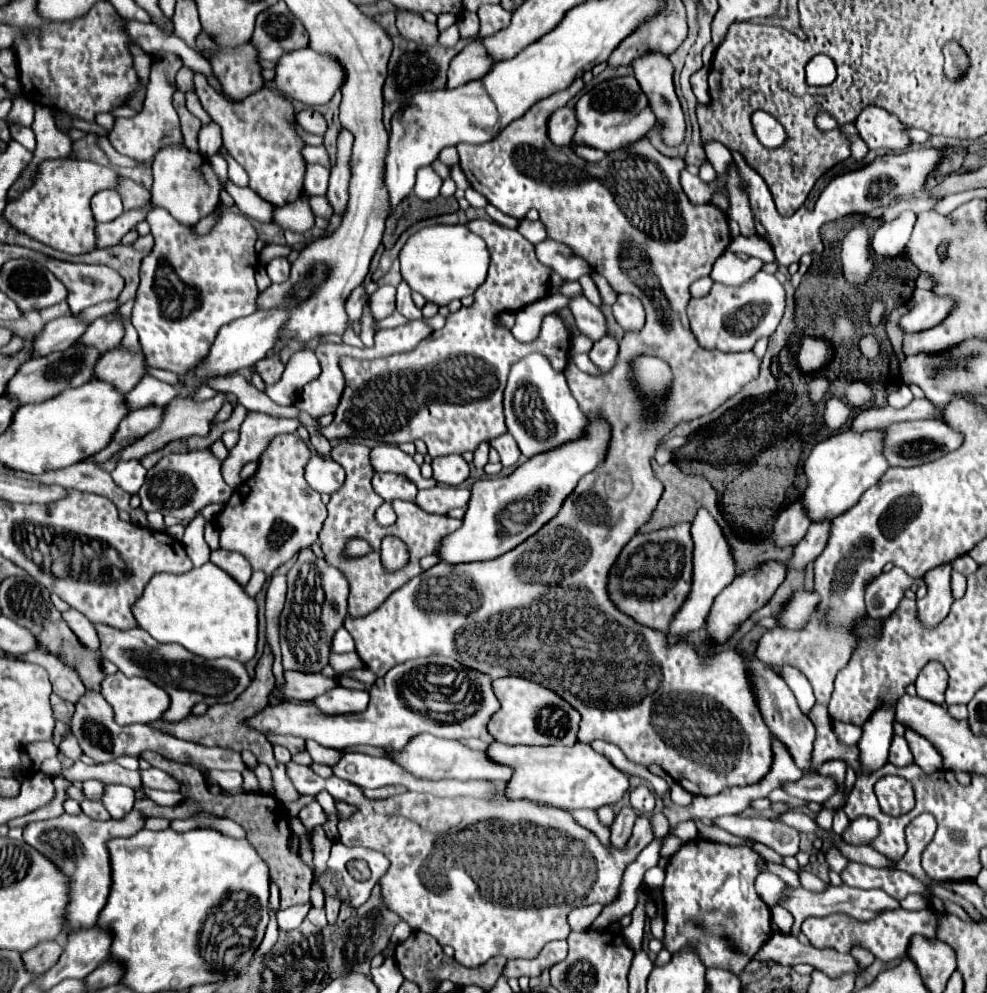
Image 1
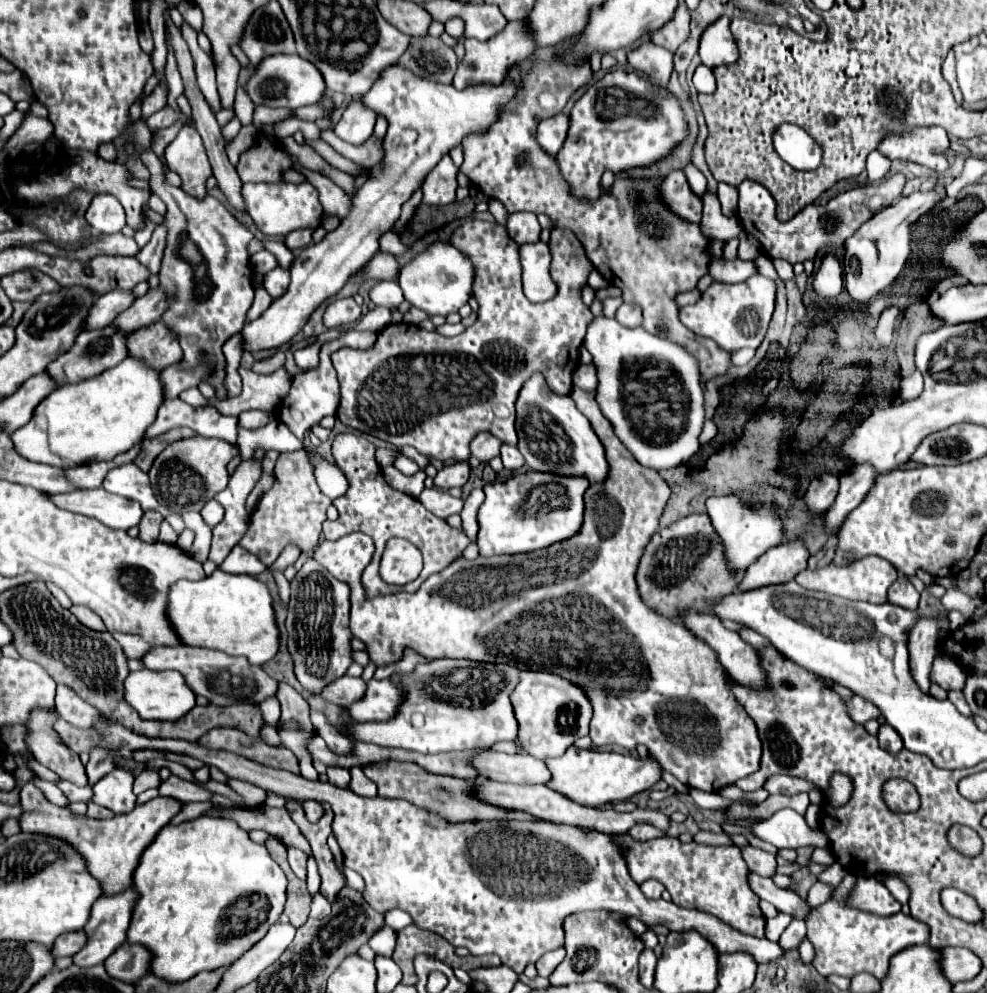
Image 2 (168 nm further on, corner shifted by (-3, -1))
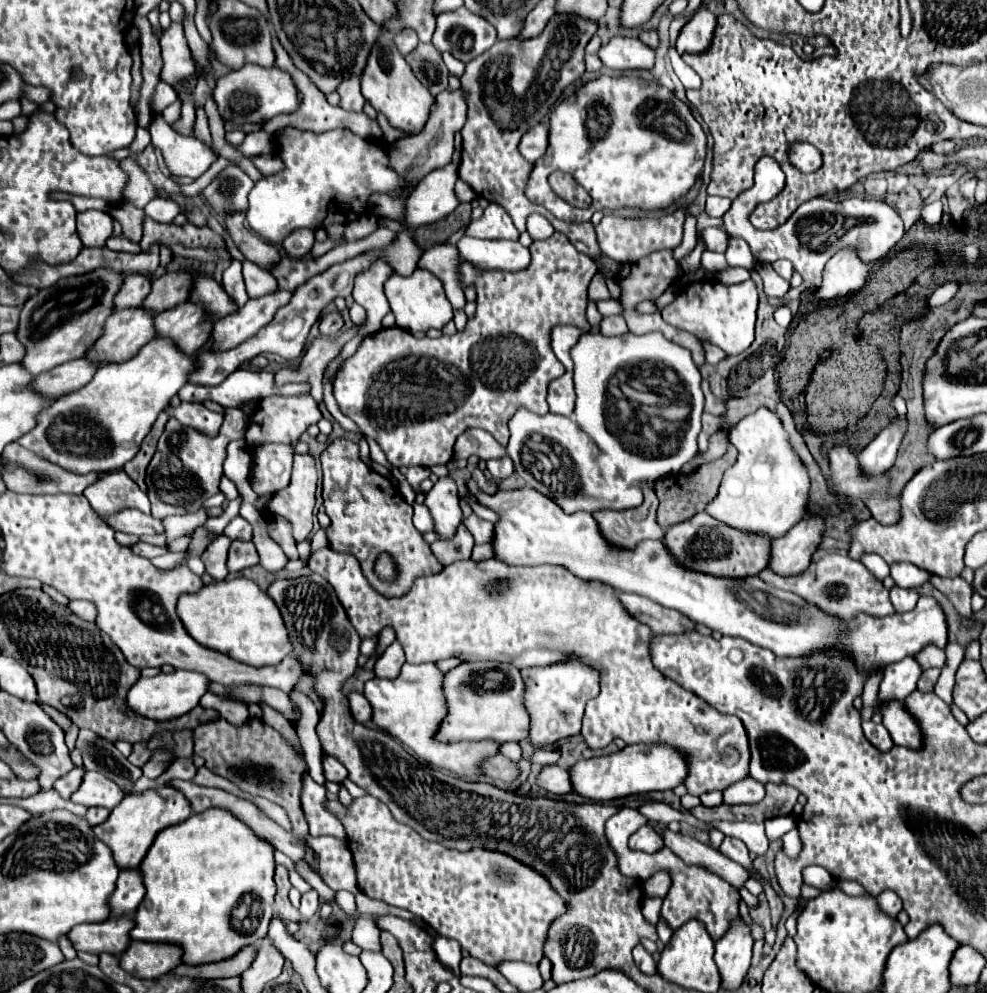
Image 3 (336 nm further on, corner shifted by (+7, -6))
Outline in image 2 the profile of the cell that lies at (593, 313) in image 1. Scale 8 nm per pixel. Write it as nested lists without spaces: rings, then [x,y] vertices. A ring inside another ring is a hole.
[[[604,316],[594,318],[588,324],[584,346],[588,348],[594,358],[594,364],[598,366],[598,404],[606,418],[610,418],[618,438],[634,454],[634,458],[654,470],[686,464],[700,448],[698,434],[704,424],[704,398],[694,358],[690,358],[690,354],[686,354],[686,350],[682,350],[682,346],[674,342],[646,334],[646,330],[642,328],[624,328],[622,324],[618,324],[616,318]],[[672,358],[678,360],[678,370],[672,368]]]

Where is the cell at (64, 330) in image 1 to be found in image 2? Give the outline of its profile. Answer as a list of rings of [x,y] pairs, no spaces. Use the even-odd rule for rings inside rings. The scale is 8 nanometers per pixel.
[[[112,290],[104,296],[100,296],[88,310],[88,318],[84,320],[82,330],[98,330],[104,328],[108,324],[112,324],[112,320],[126,310],[130,304],[134,302],[134,296],[130,290]]]

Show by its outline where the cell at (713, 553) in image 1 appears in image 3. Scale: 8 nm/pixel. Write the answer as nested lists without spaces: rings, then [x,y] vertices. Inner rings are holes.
[[[758,407],[756,413],[746,415],[736,423],[730,431],[730,443],[738,449],[738,461],[724,473],[718,497],[706,507],[706,513],[728,523],[730,527],[742,531],[760,531],[762,535],[782,537],[786,535],[796,523],[800,523],[808,515],[808,491],[810,491],[810,477],[808,469],[804,467],[802,459],[790,445],[788,433],[780,421],[780,417],[770,411],[768,407]]]

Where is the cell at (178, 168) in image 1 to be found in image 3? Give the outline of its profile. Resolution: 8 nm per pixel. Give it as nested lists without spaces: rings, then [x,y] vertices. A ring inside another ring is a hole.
[[[158,113],[150,125],[152,145],[162,149],[166,165],[172,175],[200,177],[216,161],[216,153],[194,137],[176,133]]]

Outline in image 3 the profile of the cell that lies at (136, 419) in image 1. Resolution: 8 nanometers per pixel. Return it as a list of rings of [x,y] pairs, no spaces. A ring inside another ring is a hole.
[[[190,401],[190,403],[180,403],[176,409],[166,411],[170,417],[176,417],[180,423],[188,427],[196,427],[198,431],[204,431],[208,435],[216,435],[216,431],[222,425],[222,415],[206,409],[202,403]]]

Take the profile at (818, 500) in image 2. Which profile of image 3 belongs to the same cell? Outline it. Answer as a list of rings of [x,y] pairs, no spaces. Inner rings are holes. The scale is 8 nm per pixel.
[[[836,445],[830,449],[830,467],[832,467],[832,481],[834,481],[834,491],[860,499],[870,513],[874,515],[876,521],[880,521],[882,525],[894,525],[900,519],[900,497],[898,495],[888,495],[890,489],[890,475],[878,473],[878,475],[864,475],[864,471],[860,469],[860,461],[858,461],[860,451],[852,449],[850,445]]]

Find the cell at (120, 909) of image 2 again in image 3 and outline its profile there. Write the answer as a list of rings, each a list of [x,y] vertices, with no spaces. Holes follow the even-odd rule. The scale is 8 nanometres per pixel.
[[[140,867],[120,871],[116,891],[110,897],[110,909],[112,909],[110,917],[134,913],[136,907],[140,905],[144,893],[146,893],[146,887],[144,887],[144,881],[142,881]]]

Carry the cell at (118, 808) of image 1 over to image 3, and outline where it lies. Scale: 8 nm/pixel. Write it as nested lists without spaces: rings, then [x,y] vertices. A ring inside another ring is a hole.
[[[86,771],[80,787],[72,793],[74,803],[82,803],[86,807],[108,807],[114,809],[122,801],[124,793],[116,783],[104,779],[98,771]]]

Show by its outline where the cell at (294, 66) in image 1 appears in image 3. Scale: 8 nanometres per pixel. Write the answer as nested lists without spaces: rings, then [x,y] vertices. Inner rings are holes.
[[[244,65],[238,71],[230,71],[216,79],[212,89],[212,99],[216,101],[218,113],[224,123],[260,123],[268,121],[280,113],[294,113],[298,109],[298,95],[296,95],[294,81],[290,73],[278,67],[256,67]]]

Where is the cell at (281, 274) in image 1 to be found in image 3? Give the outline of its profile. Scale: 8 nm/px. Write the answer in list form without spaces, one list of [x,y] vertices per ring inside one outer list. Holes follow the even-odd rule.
[[[276,291],[260,299],[250,299],[242,309],[218,319],[212,333],[214,343],[210,351],[212,353],[230,351],[240,343],[248,341],[250,337],[254,337],[260,327],[270,323],[276,309],[290,301],[290,297],[292,297],[290,291]]]

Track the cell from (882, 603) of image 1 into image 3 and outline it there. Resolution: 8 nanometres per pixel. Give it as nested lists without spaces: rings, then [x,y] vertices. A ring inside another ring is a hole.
[[[892,587],[890,589],[890,599],[892,599],[892,605],[898,613],[908,613],[916,607],[916,601],[920,599],[920,593],[918,593],[918,589]]]

